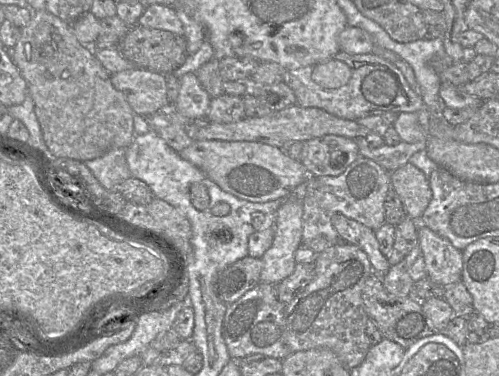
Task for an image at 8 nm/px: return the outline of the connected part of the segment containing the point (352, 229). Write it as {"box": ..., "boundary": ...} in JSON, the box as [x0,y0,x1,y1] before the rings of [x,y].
{"box":[331,214,390,277],"boundary":[[[342,214],[333,215],[331,222],[341,242],[357,246],[367,254],[373,272],[382,277],[388,271],[390,266],[380,250],[375,231]]]}

